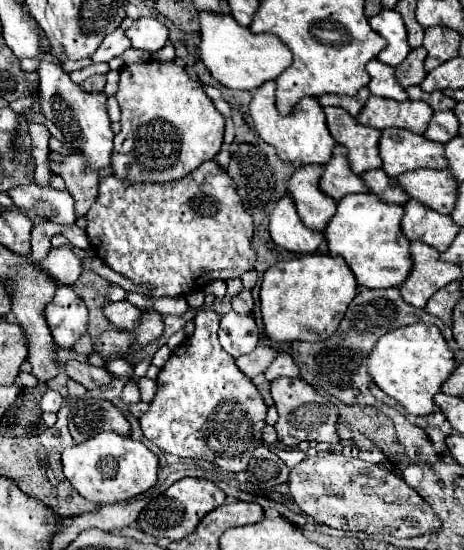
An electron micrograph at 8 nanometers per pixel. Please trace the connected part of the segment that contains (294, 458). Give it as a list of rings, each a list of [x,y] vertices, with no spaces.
[[[267,446],[270,451],[273,453],[276,453],[276,455],[280,455],[282,459],[284,459],[284,463],[292,469],[292,467],[296,467],[304,457],[306,457],[306,453],[302,453],[302,451],[298,451],[298,449],[292,449],[292,451],[284,451],[280,450],[278,448],[273,448],[270,446]]]

